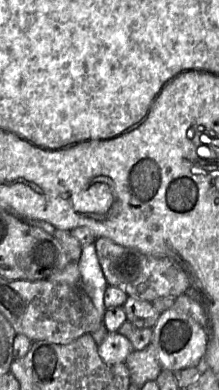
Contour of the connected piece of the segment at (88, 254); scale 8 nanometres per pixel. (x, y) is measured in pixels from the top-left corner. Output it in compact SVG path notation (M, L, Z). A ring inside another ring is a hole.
M93 243L82 246L82 253L77 265L81 274L80 285L103 319L107 310L104 305L104 293L109 284L102 271Z

